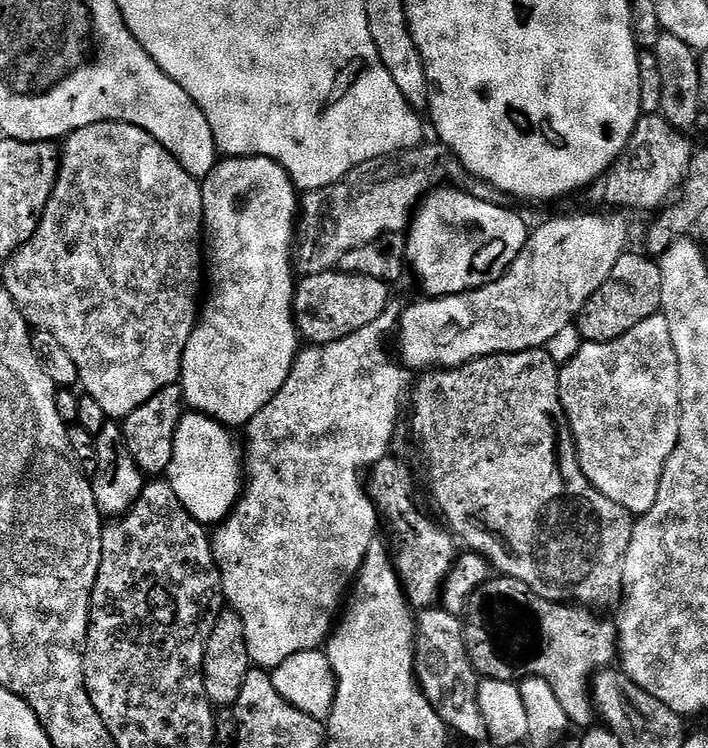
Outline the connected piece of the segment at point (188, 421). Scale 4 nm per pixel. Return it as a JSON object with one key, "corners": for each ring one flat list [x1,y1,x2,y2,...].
{"corners":[[185,411,172,439,172,461,166,473,178,502,198,523,215,526,232,513,242,491,242,452,225,425,200,412]]}

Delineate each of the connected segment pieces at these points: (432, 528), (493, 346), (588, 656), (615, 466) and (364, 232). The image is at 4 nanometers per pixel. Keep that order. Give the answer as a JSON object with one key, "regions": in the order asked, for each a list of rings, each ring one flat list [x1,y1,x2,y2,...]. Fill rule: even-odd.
{"regions":[[[389,454,373,464,366,476,366,487,372,504,376,507,379,519,388,523,388,532,392,535,390,539,390,551,392,554,392,565,396,567,396,573,400,579,400,585,404,588,404,597,413,609,423,610,425,608,437,607,440,599,440,587,444,585,444,579,450,574,458,555,458,540,455,535,439,519,431,520,424,513,420,505,420,492,412,481,412,472,400,460,395,460,395,455]],[[612,210,607,214,548,220,529,231,518,258,493,284,457,296,420,298,417,304,405,307,398,325,399,359,403,367,457,368,495,352,521,352,547,346,554,334,574,323,582,306,610,278,614,262,629,247,625,213]],[[502,575,488,579,470,598,468,608,476,608,476,612,480,612,480,628,484,628,484,636,488,636,492,652,496,652,496,656,500,656,500,664,504,664,504,676,499,676,498,682,519,682,528,676,546,678,558,702,562,702,562,710,566,710,569,725,576,727,577,724,580,730,593,727,598,713,592,703,592,678,605,668,613,667,618,660,618,628,613,621,611,624,600,617,603,615,575,604,555,604,534,594,526,582]],[[663,314,638,322,634,330,601,344,581,343,578,354,570,358,560,370,560,397,564,417,576,443,576,457,582,466,582,474,610,502,618,502,633,517,647,514,658,498,658,486,662,482,662,470,674,446,678,446,680,433,680,375,678,354,674,354,674,342,670,342,670,326]],[[421,142,404,152,395,152,389,156,379,156,370,162,362,162,352,168,343,180,330,186,322,186,313,192,304,192,298,204,298,231,294,241,294,264,301,268,304,276,313,276,319,272,335,269,346,250,357,246,366,246,382,234,403,233,412,223,413,215,420,203,433,188,456,182,459,176,465,175,464,167,450,149,439,142]]]}

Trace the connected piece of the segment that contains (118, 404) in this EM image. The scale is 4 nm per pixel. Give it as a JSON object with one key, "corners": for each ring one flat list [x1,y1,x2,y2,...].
{"corners":[[116,120,82,126,63,137,58,161,56,185,50,194,46,210,40,216,38,230,34,230,32,237,13,256,7,257,5,264,8,265,4,268,2,286,29,326,54,334,54,338,58,338,58,343,66,349,66,354,70,354,74,366,78,366,79,387,84,387,86,395,94,398,98,406,102,406,105,417,123,418,138,410,138,406,142,406,150,398,154,398,158,390,175,384,180,379,186,342,190,342,190,334,196,329,198,309,202,304,202,281,206,276,206,256,202,251,204,207,201,181,182,170,180,163,155,138,146,134,146,130,133,124,119,124]]}

